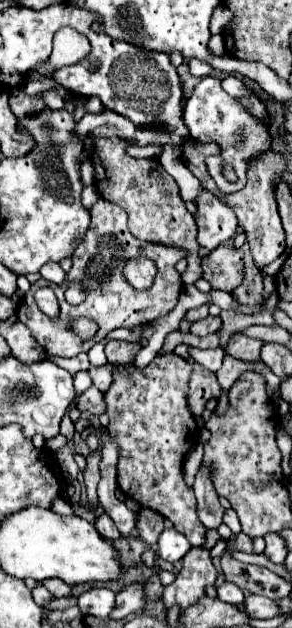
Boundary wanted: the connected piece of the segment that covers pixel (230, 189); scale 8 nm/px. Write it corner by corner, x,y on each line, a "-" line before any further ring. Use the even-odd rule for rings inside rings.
208,75
196,85
196,89
192,91
190,99
186,101
184,123
190,129
192,137
198,139
198,143
218,143
220,145
221,153
218,156
208,157
206,159
206,167
208,167
210,177
214,179
214,183
218,185
218,189
222,193
236,193
246,185
246,171
248,171
250,161
270,150
272,137
268,125
260,123
256,117
252,117
252,113
248,113
238,103
238,99
230,97
222,89
220,81
222,79
218,75
-
224,161
234,167
234,171
238,175
236,183
228,183
222,177
220,167
222,167

